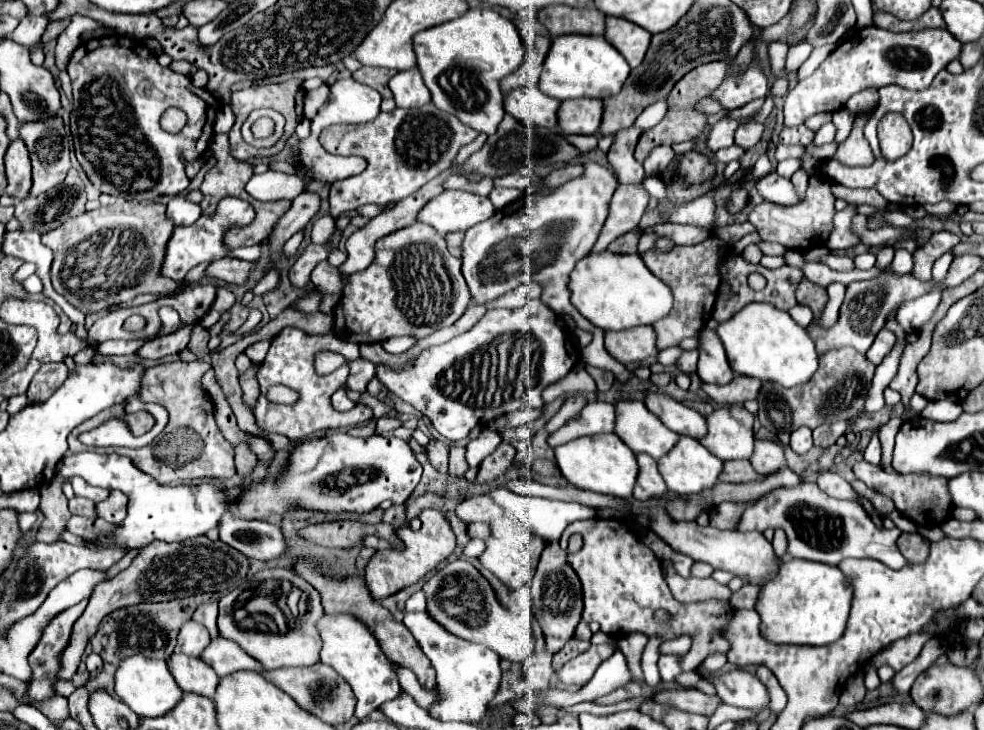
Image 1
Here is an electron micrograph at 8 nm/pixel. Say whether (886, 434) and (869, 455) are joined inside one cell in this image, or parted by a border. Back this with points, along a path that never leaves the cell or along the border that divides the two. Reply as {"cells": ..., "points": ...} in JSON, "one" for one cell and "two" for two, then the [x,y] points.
{"cells":"two","points":[[876,432],[882,449],[881,466]]}

